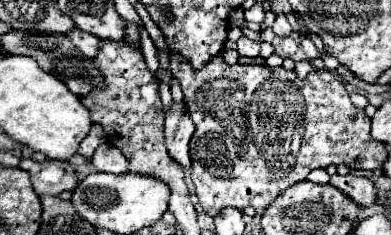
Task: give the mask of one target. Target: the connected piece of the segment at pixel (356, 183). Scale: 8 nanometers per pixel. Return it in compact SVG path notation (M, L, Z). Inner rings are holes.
M331 176L331 184L345 192L349 198L353 198L359 206L373 206L375 204L375 188L369 178L357 178L357 176Z

